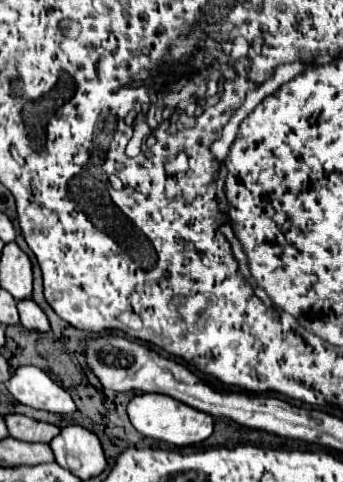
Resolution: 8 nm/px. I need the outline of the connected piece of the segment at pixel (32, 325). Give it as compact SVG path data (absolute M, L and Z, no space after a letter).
M24 299L18 301L18 311L20 311L20 323L30 329L30 331L40 331L46 333L50 331L50 323L46 313L32 301L32 299Z

